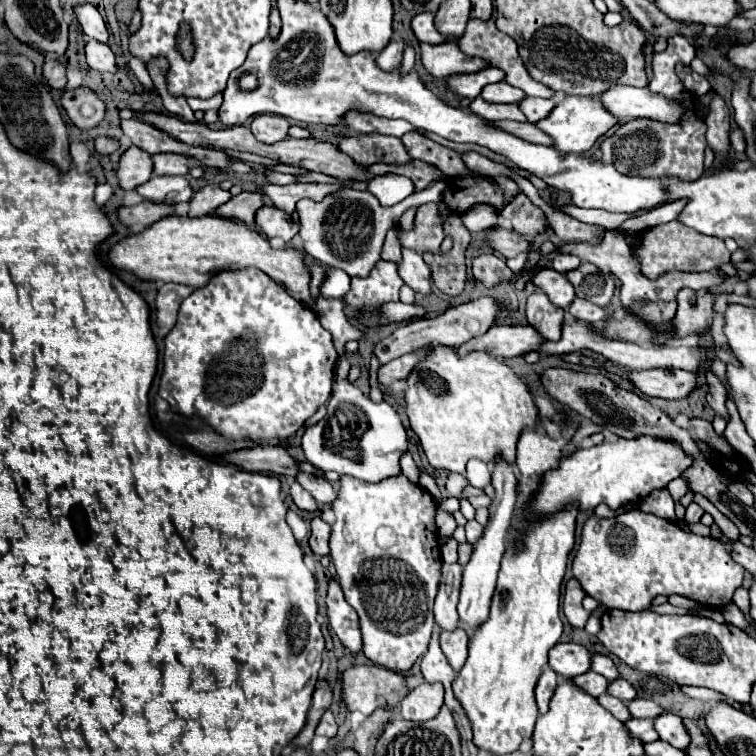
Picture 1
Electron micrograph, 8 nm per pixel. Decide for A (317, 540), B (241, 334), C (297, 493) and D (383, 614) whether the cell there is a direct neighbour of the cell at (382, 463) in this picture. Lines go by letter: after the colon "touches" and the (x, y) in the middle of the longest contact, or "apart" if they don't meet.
A: apart
B: touches (331, 379)
C: apart
D: touches (370, 481)

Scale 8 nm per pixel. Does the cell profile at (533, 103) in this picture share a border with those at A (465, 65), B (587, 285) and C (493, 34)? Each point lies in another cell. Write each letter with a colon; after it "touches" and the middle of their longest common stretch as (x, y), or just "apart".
A: apart
B: apart
C: touches (542, 97)

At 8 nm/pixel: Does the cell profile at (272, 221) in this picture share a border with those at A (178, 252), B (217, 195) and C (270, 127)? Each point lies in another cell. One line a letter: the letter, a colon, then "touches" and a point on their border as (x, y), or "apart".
A: touches (261, 232)
B: apart
C: apart

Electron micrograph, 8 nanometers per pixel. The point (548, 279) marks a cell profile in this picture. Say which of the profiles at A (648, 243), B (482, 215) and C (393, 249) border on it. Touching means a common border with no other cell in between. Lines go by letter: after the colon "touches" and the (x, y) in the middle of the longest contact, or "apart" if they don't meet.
A: apart
B: apart
C: apart

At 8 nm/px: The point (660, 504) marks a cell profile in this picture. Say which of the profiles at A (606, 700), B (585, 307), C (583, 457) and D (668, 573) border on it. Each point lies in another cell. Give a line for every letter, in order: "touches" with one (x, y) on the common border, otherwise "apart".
A: apart
B: apart
C: touches (652, 491)
D: touches (656, 515)

